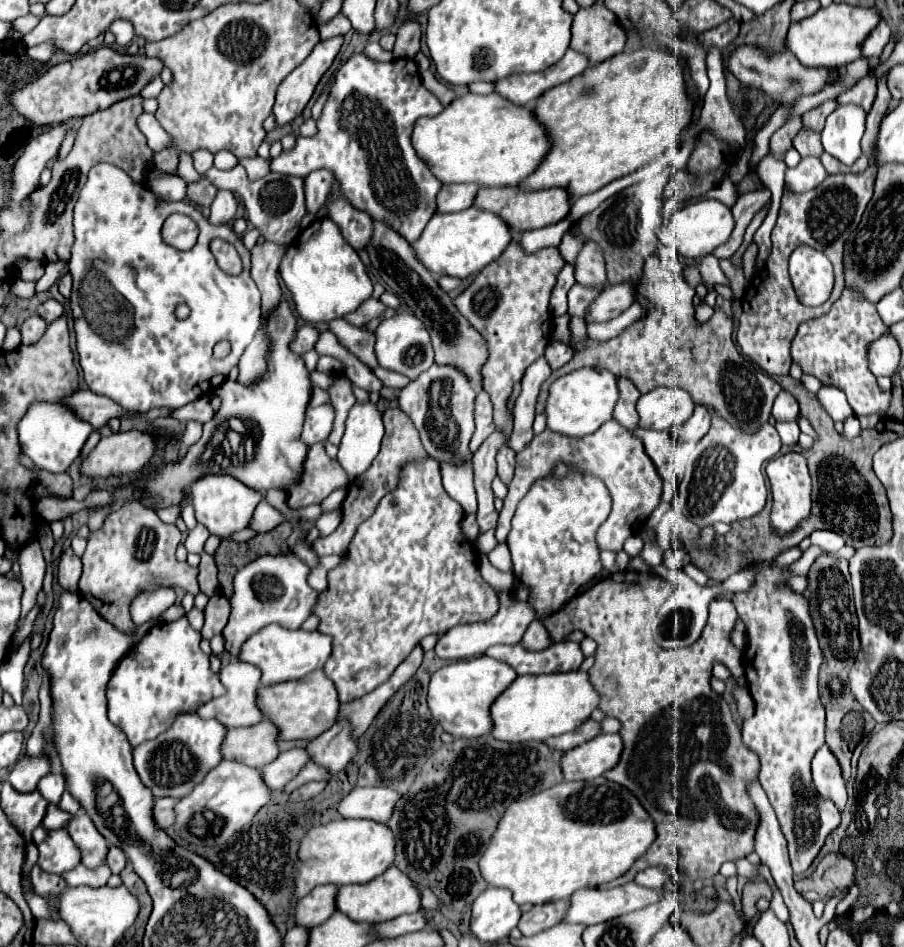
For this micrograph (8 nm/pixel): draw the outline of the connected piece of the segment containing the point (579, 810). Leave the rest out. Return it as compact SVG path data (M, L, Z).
M607 778L585 782L561 782L523 802L515 802L505 810L479 868L491 886L509 888L517 904L545 904L569 898L579 888L595 888L623 876L655 842L655 822L639 800L621 784Z

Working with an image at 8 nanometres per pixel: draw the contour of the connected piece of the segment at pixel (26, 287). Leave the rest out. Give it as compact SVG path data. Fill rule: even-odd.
M19 280L13 284L13 294L17 296L23 296L23 298L30 298L35 295L35 285L37 282L25 282L25 280Z

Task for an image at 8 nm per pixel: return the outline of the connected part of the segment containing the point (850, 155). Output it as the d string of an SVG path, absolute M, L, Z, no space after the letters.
M843 104L827 116L821 132L825 152L851 166L861 156L861 138L865 134L865 110L855 104Z

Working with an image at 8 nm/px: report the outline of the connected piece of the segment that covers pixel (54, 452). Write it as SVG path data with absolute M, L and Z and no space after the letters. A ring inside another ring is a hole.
M39 402L39 404L33 404L27 410L27 414L23 416L23 420L19 422L21 452L25 452L35 462L37 468L53 472L53 474L61 474L79 456L79 452L91 432L93 432L91 424L81 422L71 410L63 408L61 404Z

